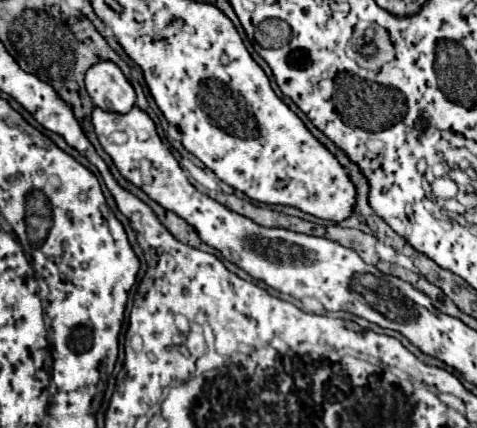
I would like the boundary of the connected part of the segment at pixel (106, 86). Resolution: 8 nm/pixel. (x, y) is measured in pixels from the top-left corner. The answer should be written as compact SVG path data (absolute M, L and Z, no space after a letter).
M98 61L86 71L86 89L96 107L126 113L136 103L134 87L114 61Z

